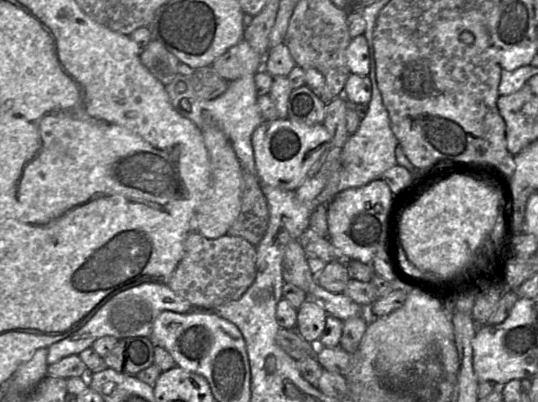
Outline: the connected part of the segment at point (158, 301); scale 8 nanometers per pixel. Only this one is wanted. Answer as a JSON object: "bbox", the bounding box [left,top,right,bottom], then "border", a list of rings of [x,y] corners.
{"bbox":[47,281,194,364],"border":[[[147,281],[127,288],[112,296],[98,309],[78,330],[67,338],[52,344],[48,348],[47,362],[54,364],[61,359],[79,354],[103,336],[114,336],[118,339],[129,337],[151,338],[155,319],[162,311],[187,313],[194,307],[190,302],[177,295],[166,284],[157,281]]]}

